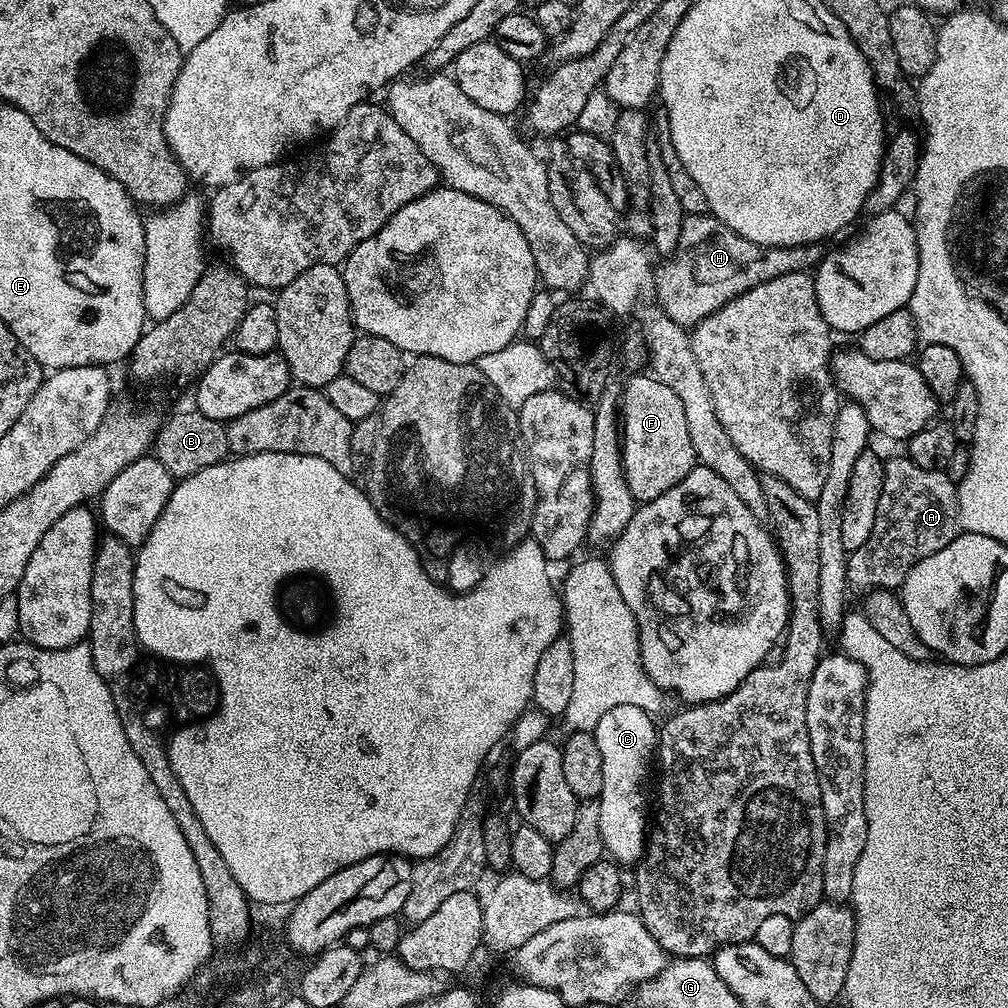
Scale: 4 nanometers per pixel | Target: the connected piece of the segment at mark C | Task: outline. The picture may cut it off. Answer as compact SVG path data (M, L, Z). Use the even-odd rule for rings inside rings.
M614 706L614 710L606 710L606 714L602 714L602 718L598 722L598 726L594 729L594 735L598 742L598 750L602 753L602 790L598 797L598 803L600 806L600 829L602 830L602 842L604 843L605 853L615 863L621 866L635 865L637 861L643 857L646 847L646 831L644 832L644 783L648 780L648 767L653 767L654 753L658 748L658 724L649 713L638 710L638 706Z

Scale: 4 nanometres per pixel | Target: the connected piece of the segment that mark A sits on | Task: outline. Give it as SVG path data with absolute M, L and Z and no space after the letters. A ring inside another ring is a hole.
M888 460L884 466L882 482L882 498L878 498L878 514L874 514L874 530L870 530L870 538L858 546L856 552L848 557L848 587L853 591L883 591L903 589L910 570L922 558L930 558L930 554L938 554L942 546L946 546L958 535L958 509L954 480L948 477L947 471L922 470L913 460Z

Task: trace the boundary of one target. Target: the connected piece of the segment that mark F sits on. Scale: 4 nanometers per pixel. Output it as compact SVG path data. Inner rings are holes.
M632 376L628 385L623 385L619 419L622 421L620 452L625 482L636 502L647 502L666 494L666 490L680 484L682 478L697 467L682 402L678 402L678 394L674 394L670 386L662 386L655 376Z

